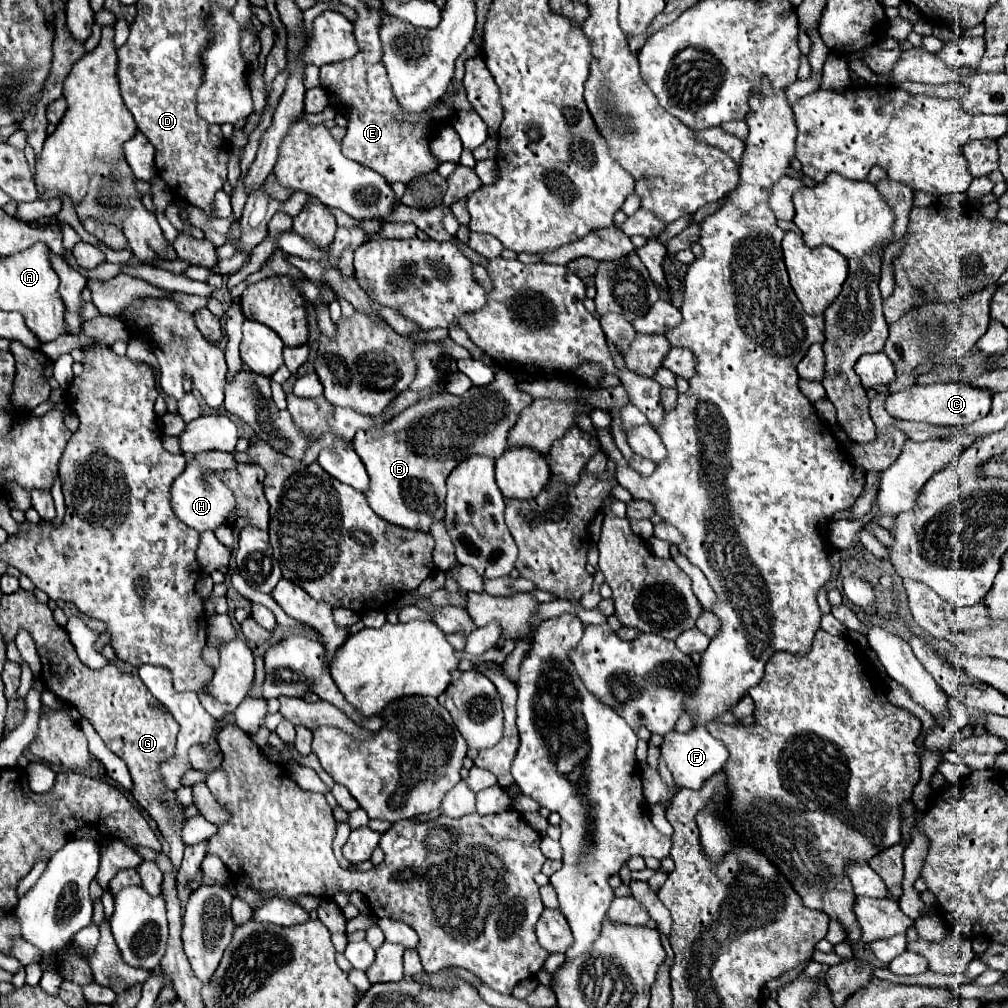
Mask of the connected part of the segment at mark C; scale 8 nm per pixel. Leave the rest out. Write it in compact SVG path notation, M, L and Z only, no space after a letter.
M962 382L926 384L926 386L916 384L914 388L888 394L884 404L886 411L896 419L926 422L936 426L958 426L958 428L984 418L990 412L990 406L992 406L992 394L988 390L980 390Z

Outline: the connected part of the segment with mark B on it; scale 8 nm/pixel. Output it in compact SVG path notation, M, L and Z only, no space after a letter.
M500 370L488 386L470 388L464 396L432 394L394 416L386 428L358 432L354 436L354 450L370 476L370 490L366 492L370 508L394 526L428 532L432 520L444 518L446 478L472 454L468 446L484 446L484 456L490 458L502 456L510 428L530 404L532 398L518 390L516 380L506 370Z

